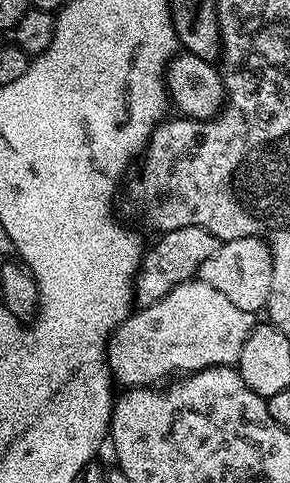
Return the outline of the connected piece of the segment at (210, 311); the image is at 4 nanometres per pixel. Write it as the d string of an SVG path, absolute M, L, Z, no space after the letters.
M202 280L182 282L159 302L139 309L120 324L107 345L111 373L123 388L154 387L184 372L238 363L241 348L245 348L249 332L257 325L252 311L237 308L217 288Z

